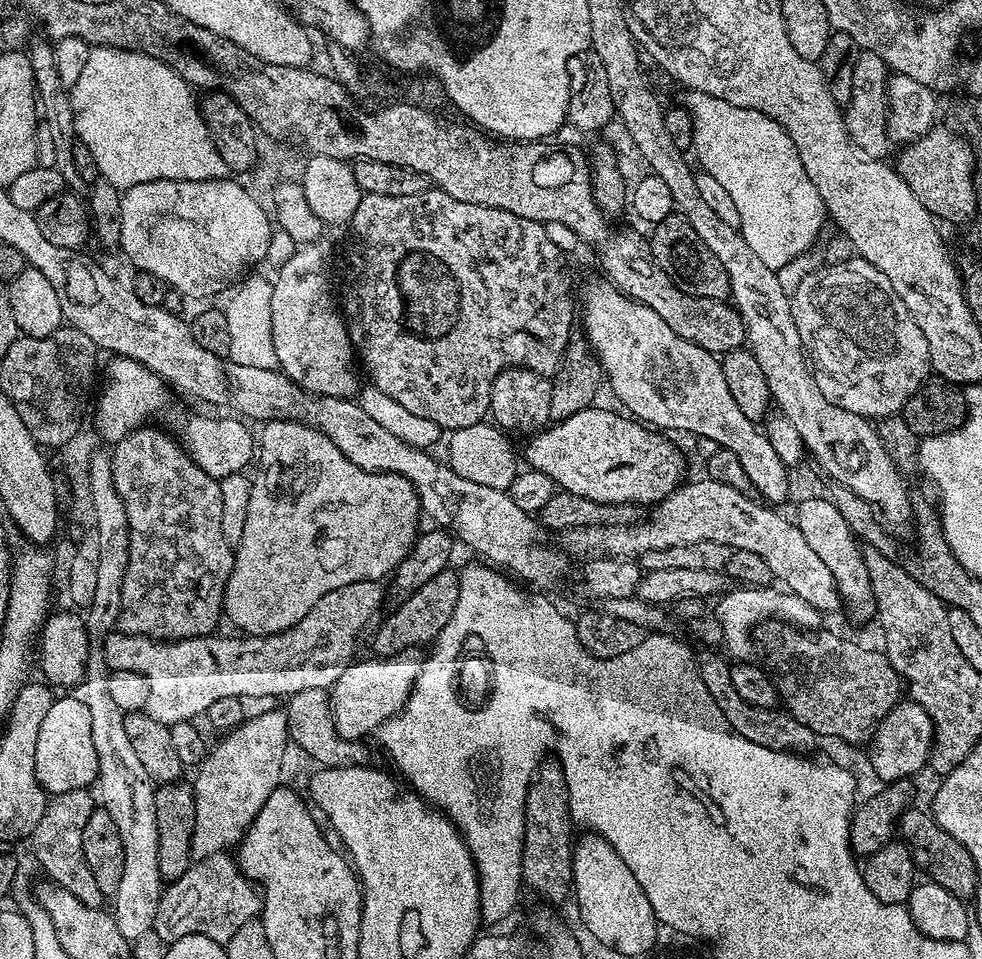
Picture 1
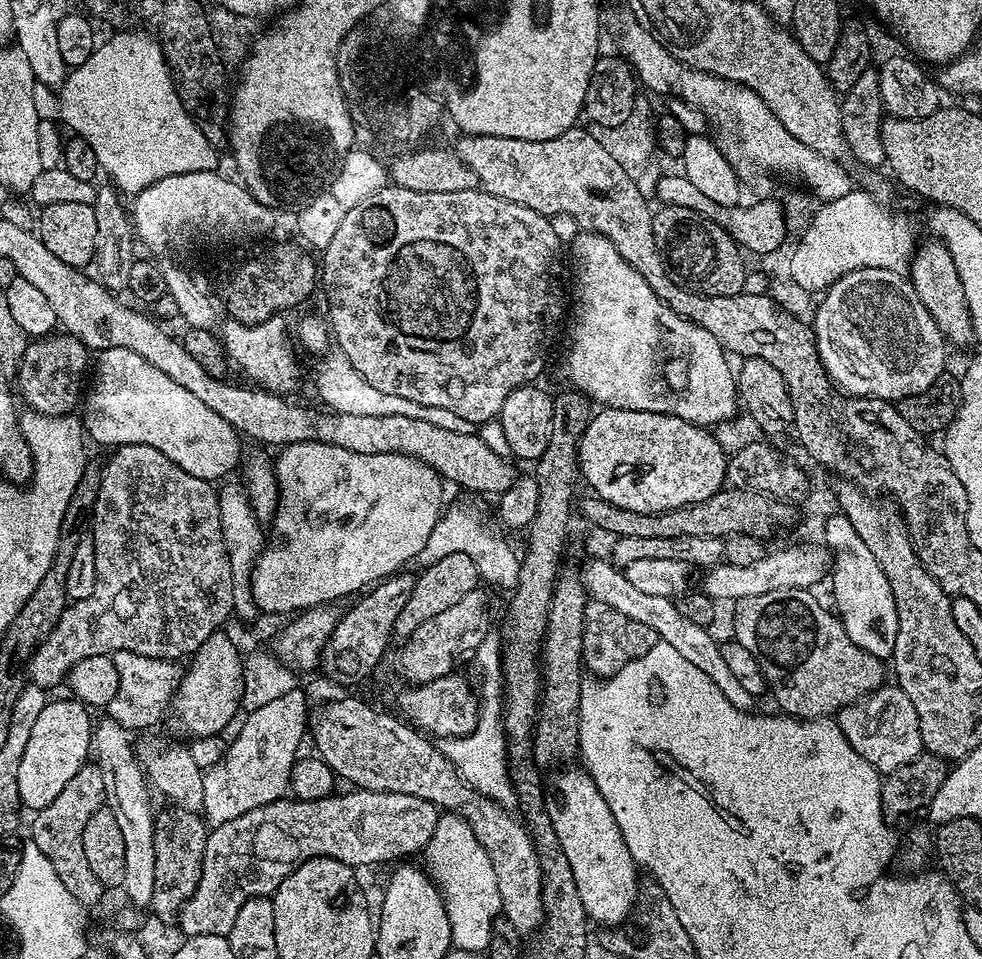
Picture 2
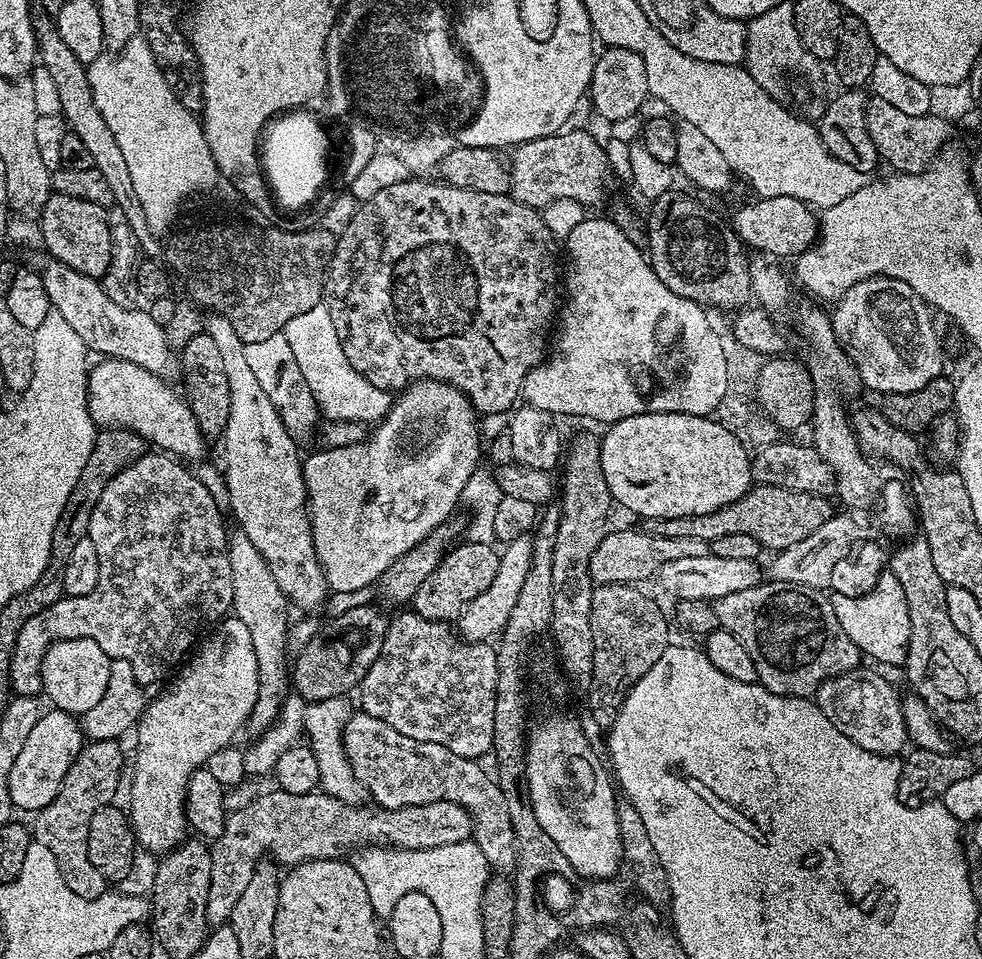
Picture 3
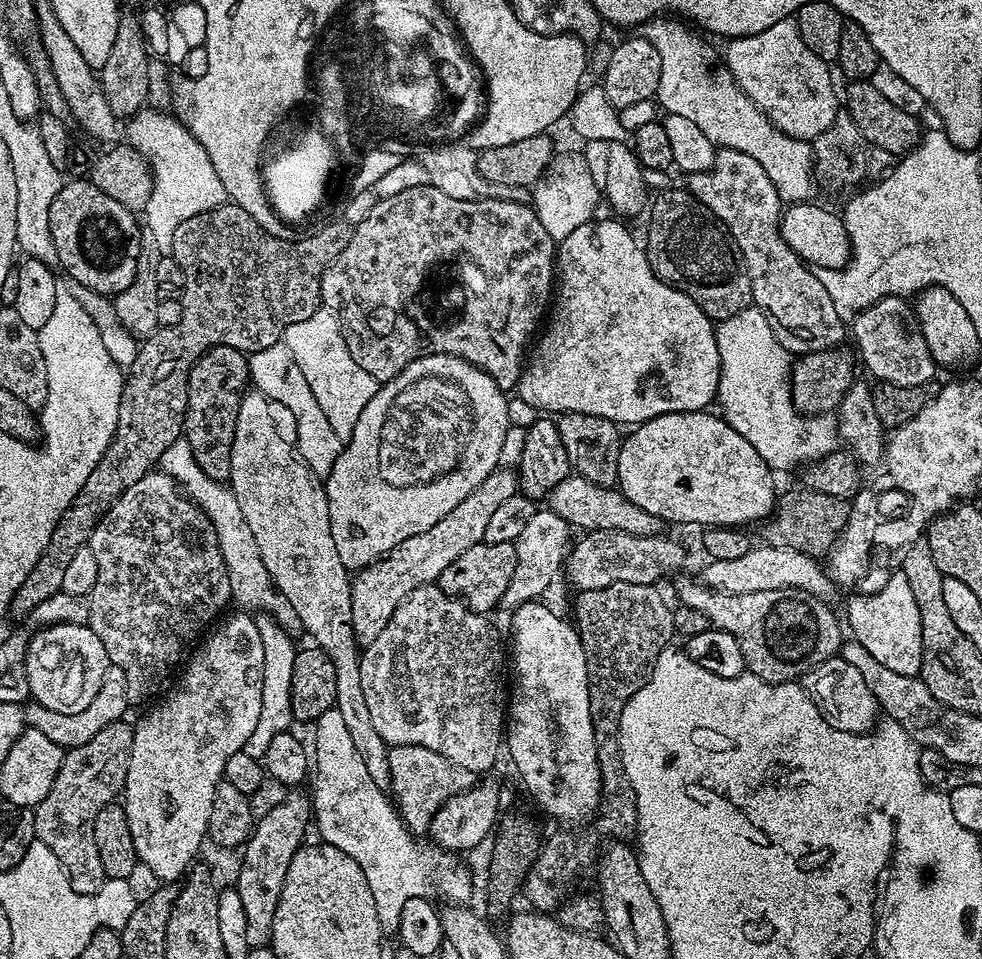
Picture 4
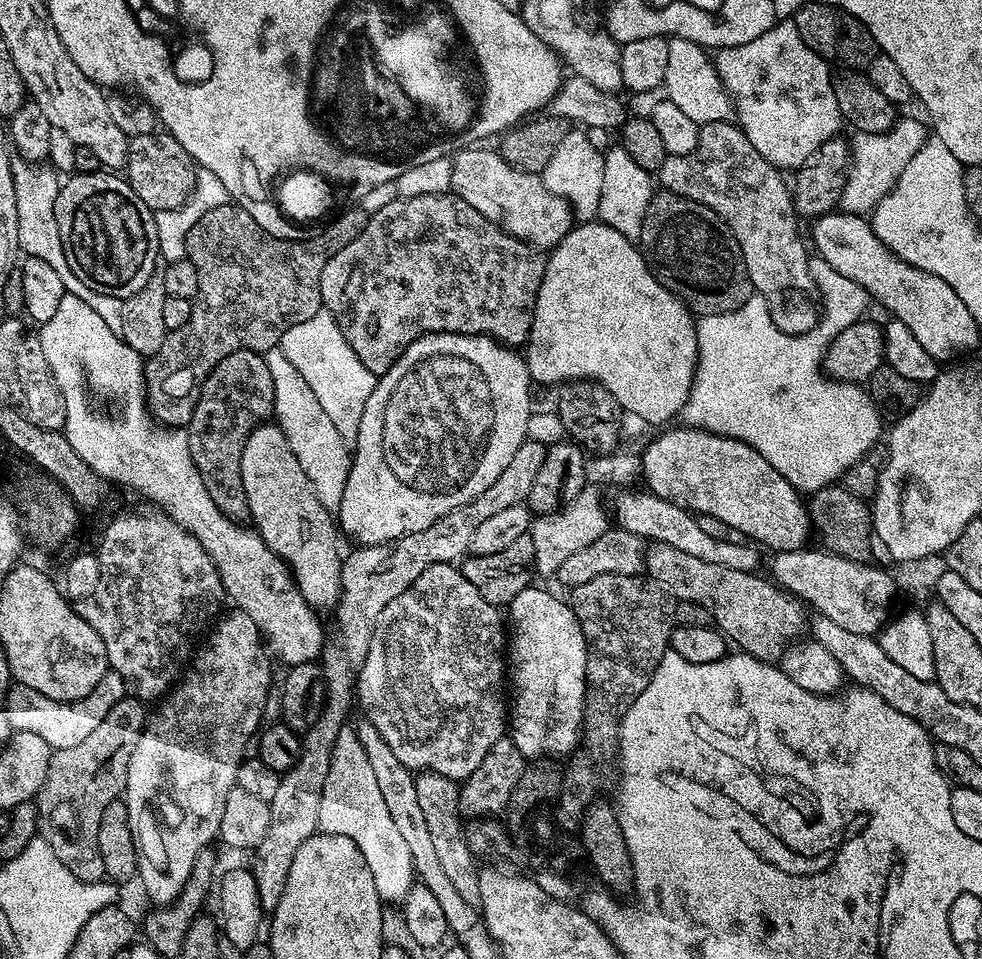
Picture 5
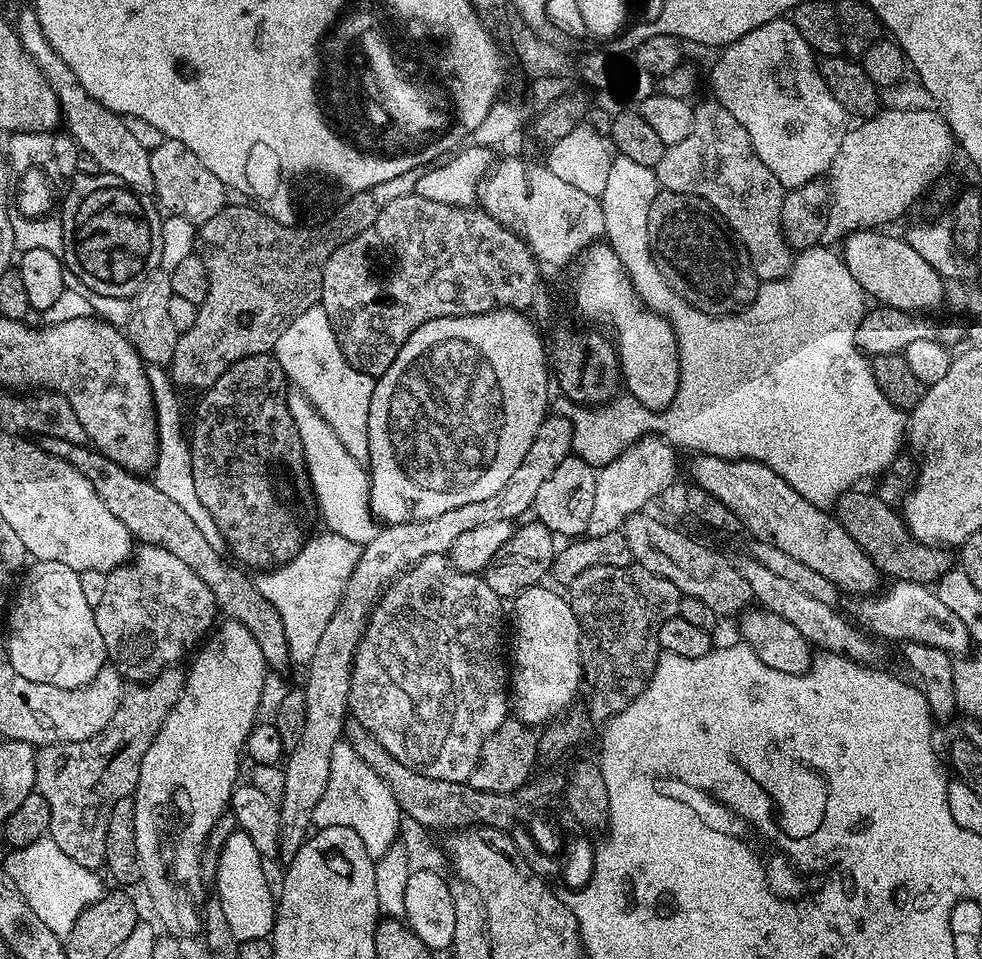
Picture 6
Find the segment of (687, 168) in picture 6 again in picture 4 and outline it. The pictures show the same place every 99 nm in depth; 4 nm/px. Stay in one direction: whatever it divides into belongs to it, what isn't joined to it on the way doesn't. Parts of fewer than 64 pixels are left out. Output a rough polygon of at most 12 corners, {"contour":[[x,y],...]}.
{"contour":[[720,148],[687,191],[728,227],[752,304],[793,354],[846,340],[845,317],[780,233],[758,158]]}

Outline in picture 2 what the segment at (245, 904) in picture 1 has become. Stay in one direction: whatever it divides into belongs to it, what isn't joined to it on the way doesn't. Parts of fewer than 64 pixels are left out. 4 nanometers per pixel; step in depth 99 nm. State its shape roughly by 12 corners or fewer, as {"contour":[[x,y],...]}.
{"contour":[[365,788],[283,798],[206,838],[183,935],[227,936],[307,860],[423,853],[442,812]]}

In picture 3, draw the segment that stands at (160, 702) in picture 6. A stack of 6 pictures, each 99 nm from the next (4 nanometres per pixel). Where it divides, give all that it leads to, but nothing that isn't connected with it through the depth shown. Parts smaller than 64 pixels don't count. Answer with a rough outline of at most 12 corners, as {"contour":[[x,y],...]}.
{"contour":[[85,743],[54,802],[34,816],[35,843],[66,886],[106,891],[90,862],[90,818],[117,799],[124,752]]}

